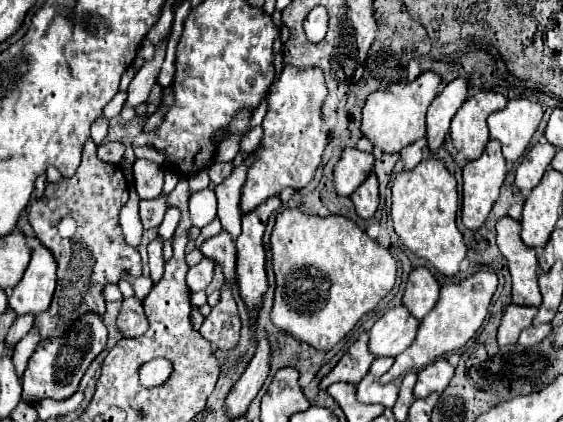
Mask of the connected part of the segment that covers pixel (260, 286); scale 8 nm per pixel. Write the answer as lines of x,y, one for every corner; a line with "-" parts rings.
268,198
266,202
262,202
258,208
254,208
248,214
242,214
242,234
236,240
236,248
238,248
238,262
236,262
236,274
238,274
238,290
240,296
246,304
246,308
250,310
250,314
254,312
256,302
262,300
264,292
268,290
268,280
266,280
266,254
264,254
264,246
262,246
262,236
264,236
264,228
266,222
270,218
270,214
280,206
280,198

